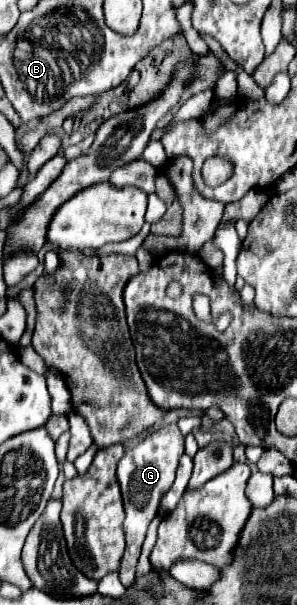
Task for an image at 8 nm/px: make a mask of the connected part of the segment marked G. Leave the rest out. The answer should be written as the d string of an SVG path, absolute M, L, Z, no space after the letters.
M170 423L170 425L164 425L164 427L148 433L138 445L128 447L124 451L124 457L118 463L116 477L118 477L118 483L122 489L122 501L124 501L124 509L126 509L126 519L124 519L126 551L124 551L122 565L120 565L120 581L126 589L132 587L136 581L136 563L140 557L140 547L142 547L146 529L148 529L150 521L156 517L162 495L174 483L178 459L182 457L182 453L184 453L184 437L182 437L178 425Z

